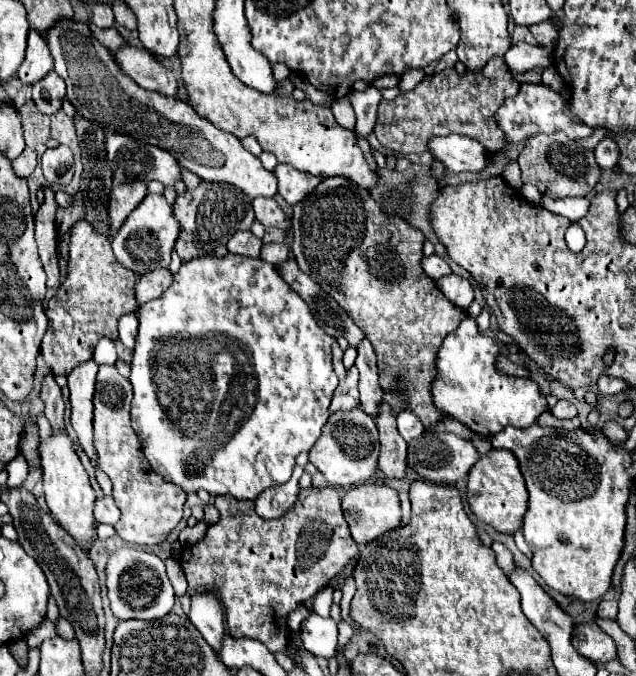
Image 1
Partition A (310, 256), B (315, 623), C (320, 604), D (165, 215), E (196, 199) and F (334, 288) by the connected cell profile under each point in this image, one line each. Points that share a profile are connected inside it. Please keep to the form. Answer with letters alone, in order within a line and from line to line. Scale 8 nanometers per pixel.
A F
B
C
D
E

